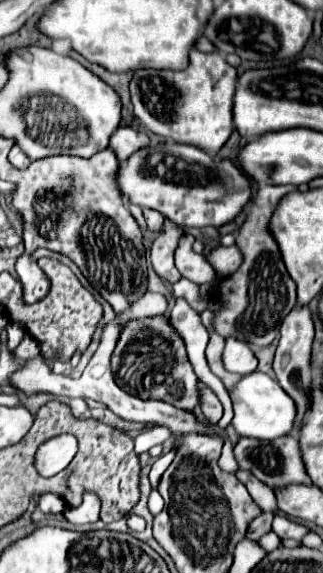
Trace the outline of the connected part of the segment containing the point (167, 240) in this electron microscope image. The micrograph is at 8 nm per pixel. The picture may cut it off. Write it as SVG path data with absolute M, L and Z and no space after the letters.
M165 220L165 226L159 232L159 236L155 238L153 248L151 248L151 264L153 264L155 272L169 284L175 284L177 280L181 280L179 270L173 266L175 240L181 238L181 234L183 234L181 226L173 226L169 220Z

